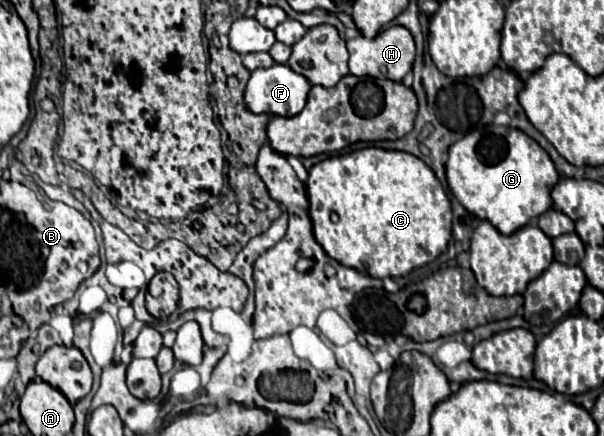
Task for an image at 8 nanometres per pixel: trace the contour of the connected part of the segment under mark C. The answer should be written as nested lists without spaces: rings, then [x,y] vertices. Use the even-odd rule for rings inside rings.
[[[362,148],[326,158],[308,172],[308,202],[314,236],[326,254],[372,278],[406,276],[414,268],[436,260],[452,238],[452,208],[442,184],[420,158],[408,152]],[[330,214],[338,214],[338,222],[332,222]]]

